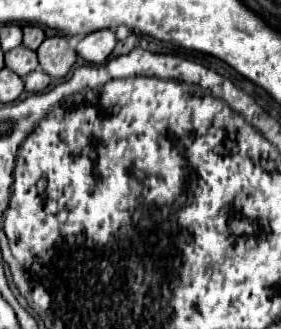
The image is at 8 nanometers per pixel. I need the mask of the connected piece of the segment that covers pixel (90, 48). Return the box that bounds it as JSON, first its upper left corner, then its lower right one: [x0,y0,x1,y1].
[76,30,116,64]

